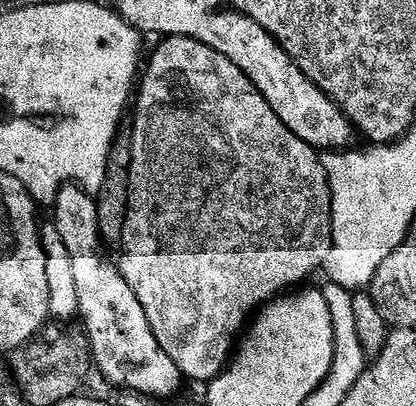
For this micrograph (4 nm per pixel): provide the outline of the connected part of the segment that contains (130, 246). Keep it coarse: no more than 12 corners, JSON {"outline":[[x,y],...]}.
{"outline":[[157,43],[116,264],[183,378],[332,235],[319,150]]}

